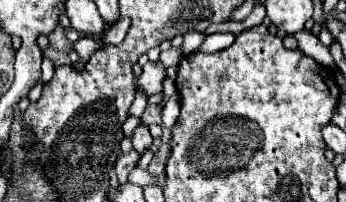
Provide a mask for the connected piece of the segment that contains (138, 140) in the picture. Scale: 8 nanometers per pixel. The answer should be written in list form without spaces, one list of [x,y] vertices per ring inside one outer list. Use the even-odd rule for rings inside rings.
[[[140,124],[140,126],[134,130],[134,136],[132,136],[132,146],[134,146],[134,150],[138,150],[138,154],[142,156],[142,154],[150,148],[150,144],[152,144],[152,136],[150,136],[150,132],[148,132],[148,126]]]

